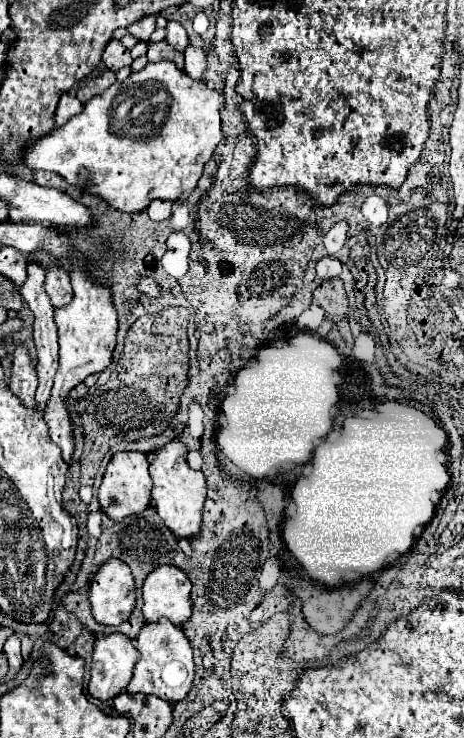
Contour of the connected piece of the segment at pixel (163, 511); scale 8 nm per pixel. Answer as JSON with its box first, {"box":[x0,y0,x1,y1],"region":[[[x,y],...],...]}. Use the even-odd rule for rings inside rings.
{"box":[151,439,207,537],"region":[[[173,439],[165,447],[157,449],[153,453],[151,461],[151,477],[153,477],[153,491],[151,491],[151,505],[157,509],[165,525],[177,535],[177,537],[193,537],[199,533],[201,527],[201,509],[207,497],[205,489],[205,475],[201,471],[195,471],[187,465],[187,447]]]}

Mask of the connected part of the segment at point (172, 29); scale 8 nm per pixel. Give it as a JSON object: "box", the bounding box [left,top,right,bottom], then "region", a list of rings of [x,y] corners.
{"box":[165,21,189,51],"region":[[[169,21],[165,29],[167,29],[165,41],[167,41],[171,47],[175,47],[177,51],[185,51],[185,47],[189,45],[189,37],[187,37],[187,31],[183,29],[183,25],[177,23],[177,21]]]}

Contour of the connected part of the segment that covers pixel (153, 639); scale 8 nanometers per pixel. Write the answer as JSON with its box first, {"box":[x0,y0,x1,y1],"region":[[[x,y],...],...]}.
{"box":[127,621,193,701],"region":[[[171,621],[145,623],[135,639],[135,649],[139,651],[139,661],[133,669],[133,679],[127,685],[129,693],[151,693],[165,701],[181,701],[193,683],[193,649],[179,625]]]}

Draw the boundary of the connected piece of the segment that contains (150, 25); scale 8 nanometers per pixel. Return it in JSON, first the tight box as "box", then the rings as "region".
{"box":[127,15,155,39],"region":[[[149,15],[149,17],[145,17],[145,19],[127,27],[127,33],[137,37],[137,39],[147,39],[153,31],[155,31],[155,17],[153,15]]]}

